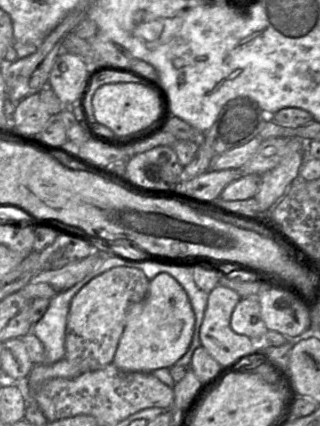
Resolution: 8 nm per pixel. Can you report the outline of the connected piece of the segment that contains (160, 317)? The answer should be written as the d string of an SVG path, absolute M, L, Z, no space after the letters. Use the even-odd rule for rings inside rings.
M159 273L150 280L146 297L128 307L125 327L112 363L127 372L152 372L159 368L171 368L188 350L194 332L194 324L194 312L183 287L168 273Z

